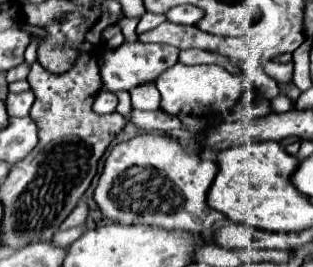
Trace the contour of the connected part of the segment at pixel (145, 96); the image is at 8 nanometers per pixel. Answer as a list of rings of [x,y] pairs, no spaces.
[[[153,83],[137,85],[129,93],[131,93],[133,109],[141,109],[141,111],[157,111],[159,109],[159,95],[153,95],[153,93],[157,93]]]

